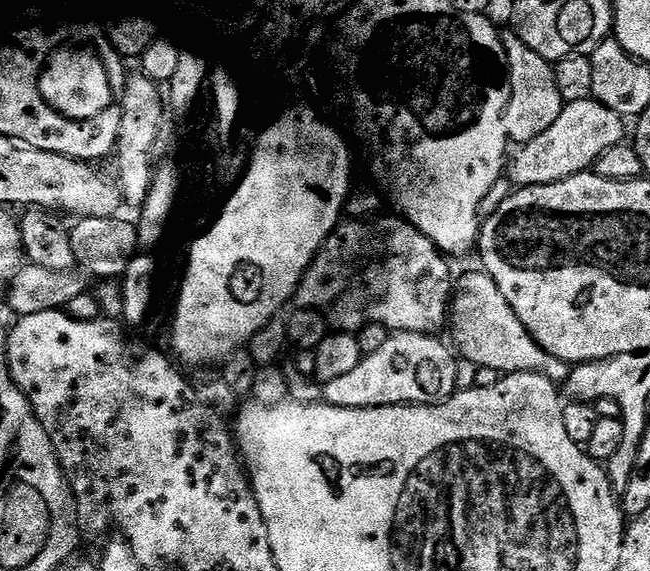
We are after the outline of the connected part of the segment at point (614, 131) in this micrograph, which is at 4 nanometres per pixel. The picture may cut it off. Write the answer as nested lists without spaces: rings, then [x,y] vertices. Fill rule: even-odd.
[[[589,98],[582,102],[567,102],[550,130],[542,130],[542,134],[523,145],[524,149],[517,156],[515,153],[511,157],[510,176],[512,172],[517,185],[527,186],[553,184],[577,176],[579,172],[587,172],[608,150],[625,143],[624,124],[625,117],[602,106],[597,100]]]

